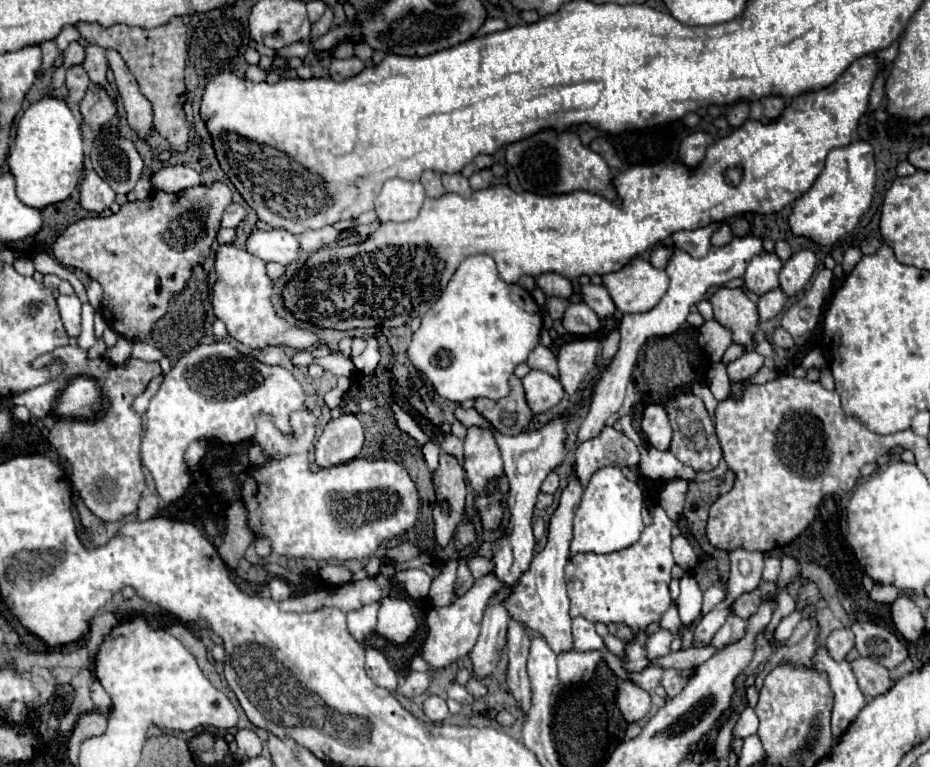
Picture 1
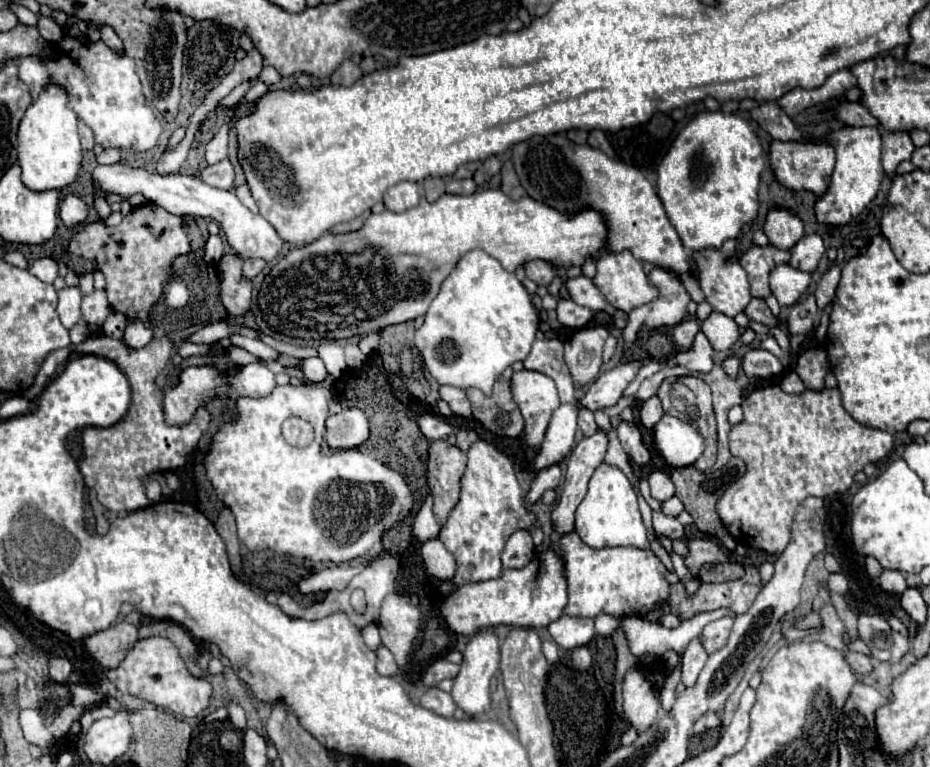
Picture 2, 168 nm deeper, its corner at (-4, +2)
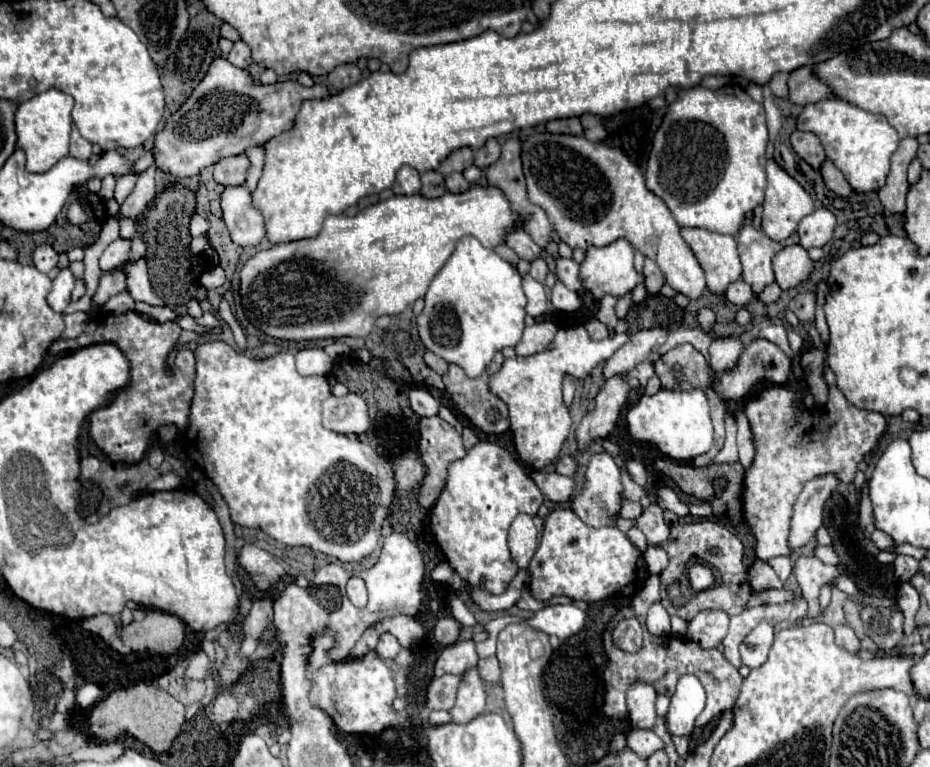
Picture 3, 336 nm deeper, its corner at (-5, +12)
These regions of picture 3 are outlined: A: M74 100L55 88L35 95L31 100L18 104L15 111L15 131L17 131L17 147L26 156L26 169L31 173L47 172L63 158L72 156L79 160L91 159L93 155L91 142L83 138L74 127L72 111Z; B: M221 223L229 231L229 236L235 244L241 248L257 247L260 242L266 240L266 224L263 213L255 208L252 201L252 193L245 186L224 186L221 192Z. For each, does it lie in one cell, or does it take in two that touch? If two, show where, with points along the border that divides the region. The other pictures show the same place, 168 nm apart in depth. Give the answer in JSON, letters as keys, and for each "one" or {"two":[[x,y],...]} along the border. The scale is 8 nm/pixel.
{"A":{"two":[[74,127],[69,134],[69,155]]},"B":"one"}

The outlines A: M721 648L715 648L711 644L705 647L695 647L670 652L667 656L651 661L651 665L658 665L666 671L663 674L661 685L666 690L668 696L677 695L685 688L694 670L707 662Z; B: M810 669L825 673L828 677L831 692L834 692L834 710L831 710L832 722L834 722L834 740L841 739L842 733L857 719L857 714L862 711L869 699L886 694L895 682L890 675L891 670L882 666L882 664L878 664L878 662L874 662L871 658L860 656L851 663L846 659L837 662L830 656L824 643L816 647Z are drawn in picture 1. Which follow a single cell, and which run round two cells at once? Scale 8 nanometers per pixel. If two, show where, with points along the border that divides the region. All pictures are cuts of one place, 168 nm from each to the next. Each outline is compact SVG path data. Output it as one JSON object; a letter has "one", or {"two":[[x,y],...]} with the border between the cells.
{"A":{"two":[[666,670],[684,670],[687,668],[693,670]]},"B":{"two":[[851,663],[850,667],[857,685],[868,699]]}}

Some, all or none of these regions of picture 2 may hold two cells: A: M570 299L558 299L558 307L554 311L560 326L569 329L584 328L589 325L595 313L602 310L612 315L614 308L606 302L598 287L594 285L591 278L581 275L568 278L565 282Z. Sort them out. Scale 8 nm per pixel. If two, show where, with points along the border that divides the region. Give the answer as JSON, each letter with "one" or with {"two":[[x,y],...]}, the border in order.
{"A":{"two":[[570,299],[579,305],[587,307],[594,313]]}}

